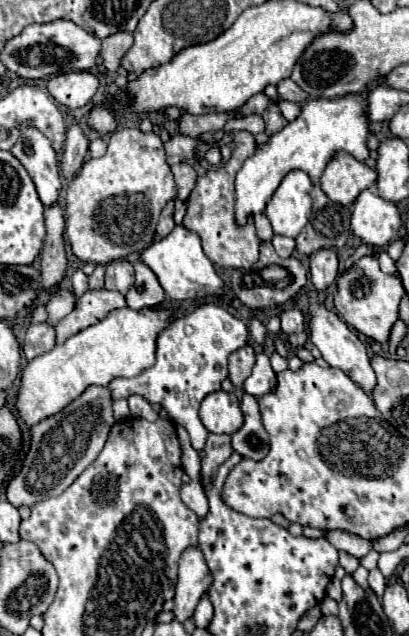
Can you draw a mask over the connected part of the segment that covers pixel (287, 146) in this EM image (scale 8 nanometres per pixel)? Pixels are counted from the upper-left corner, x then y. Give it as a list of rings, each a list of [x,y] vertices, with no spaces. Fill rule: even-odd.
[[[377,77],[371,83],[367,83],[361,93],[349,93],[339,99],[309,99],[305,103],[305,111],[301,107],[301,115],[295,121],[291,121],[279,133],[271,135],[271,139],[265,145],[259,145],[255,155],[243,163],[235,179],[237,221],[245,223],[249,215],[257,215],[265,211],[267,201],[271,199],[271,195],[275,193],[275,189],[279,187],[279,183],[289,171],[301,169],[313,181],[319,181],[319,177],[325,171],[325,165],[341,151],[353,155],[357,161],[365,161],[369,157],[367,137],[371,135],[369,117],[367,117],[369,115],[367,97],[383,81],[385,77]]]

